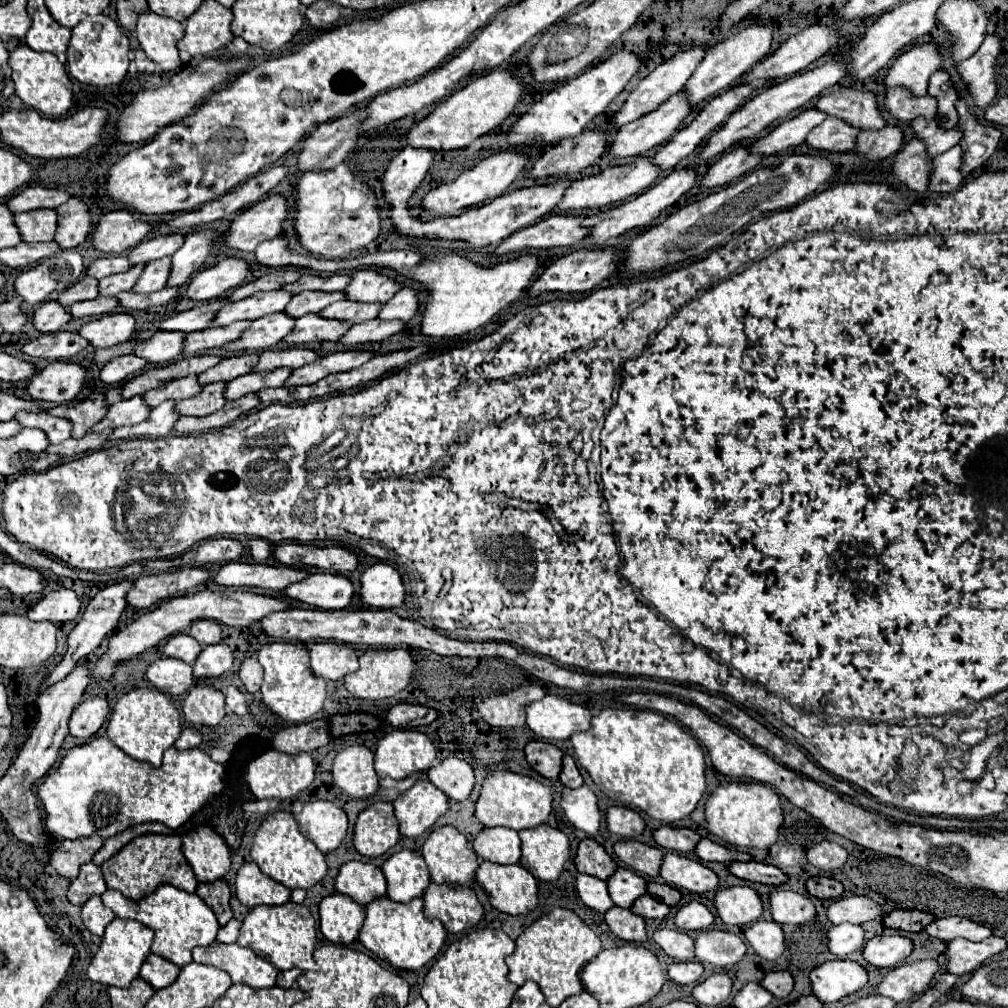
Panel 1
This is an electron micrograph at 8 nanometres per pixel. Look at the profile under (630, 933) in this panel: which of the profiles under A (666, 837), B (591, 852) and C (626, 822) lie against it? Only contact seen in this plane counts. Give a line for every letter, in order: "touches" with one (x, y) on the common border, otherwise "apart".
A: apart
B: apart
C: apart

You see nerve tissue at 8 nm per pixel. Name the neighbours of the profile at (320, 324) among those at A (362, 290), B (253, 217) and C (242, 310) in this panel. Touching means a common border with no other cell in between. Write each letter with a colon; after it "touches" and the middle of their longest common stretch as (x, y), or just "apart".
A: apart
B: apart
C: apart

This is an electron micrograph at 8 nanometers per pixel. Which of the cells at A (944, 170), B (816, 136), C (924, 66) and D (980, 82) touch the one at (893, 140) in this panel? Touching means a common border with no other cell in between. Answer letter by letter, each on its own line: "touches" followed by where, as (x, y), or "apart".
A: apart
B: touches (856, 140)
C: apart
D: apart

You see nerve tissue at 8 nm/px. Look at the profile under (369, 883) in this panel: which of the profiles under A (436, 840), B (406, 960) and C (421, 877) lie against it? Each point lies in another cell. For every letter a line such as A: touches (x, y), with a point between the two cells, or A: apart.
A: apart
B: touches (374, 900)
C: touches (385, 880)

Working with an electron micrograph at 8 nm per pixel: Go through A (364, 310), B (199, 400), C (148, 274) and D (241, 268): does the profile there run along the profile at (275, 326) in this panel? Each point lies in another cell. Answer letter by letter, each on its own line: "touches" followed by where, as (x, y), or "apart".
A: apart
B: apart
C: apart
D: apart

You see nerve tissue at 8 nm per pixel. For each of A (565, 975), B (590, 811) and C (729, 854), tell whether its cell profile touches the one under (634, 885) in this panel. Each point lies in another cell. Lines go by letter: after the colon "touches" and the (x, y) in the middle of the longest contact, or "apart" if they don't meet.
A: apart
B: apart
C: apart

